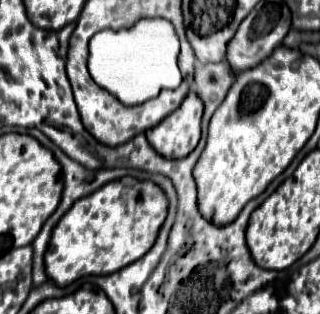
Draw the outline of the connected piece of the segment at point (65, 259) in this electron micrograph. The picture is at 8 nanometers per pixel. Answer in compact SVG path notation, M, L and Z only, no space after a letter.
M124 176L120 180L108 182L106 186L98 188L90 196L78 200L56 224L48 252L44 256L46 262L46 274L58 284L68 286L76 278L90 276L90 274L112 274L114 270L122 270L122 266L128 266L136 258L142 258L146 250L150 250L158 238L158 232L166 220L168 214L168 198L164 190L150 182L150 180L138 180L134 176Z

